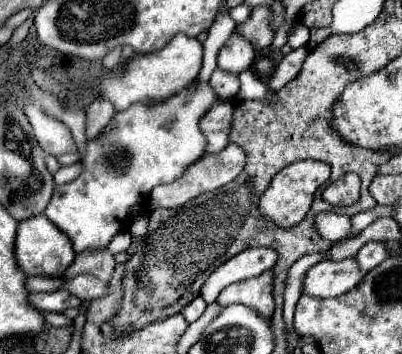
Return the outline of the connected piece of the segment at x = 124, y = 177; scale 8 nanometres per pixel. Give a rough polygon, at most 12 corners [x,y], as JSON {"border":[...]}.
{"border":[[194,85],[88,141],[44,215],[74,251],[106,247],[132,205],[204,155]]}

